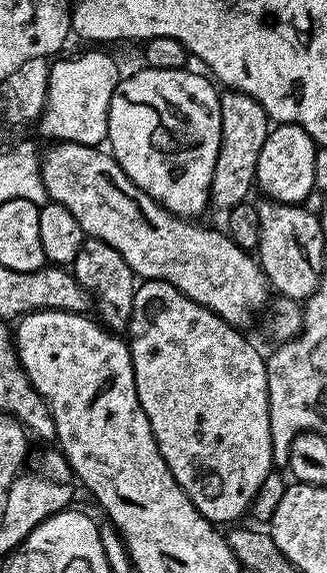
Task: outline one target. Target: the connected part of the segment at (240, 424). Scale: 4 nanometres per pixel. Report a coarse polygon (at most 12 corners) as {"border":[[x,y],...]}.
{"border":[[137,284],[138,403],[207,521],[273,472],[265,358]]}

